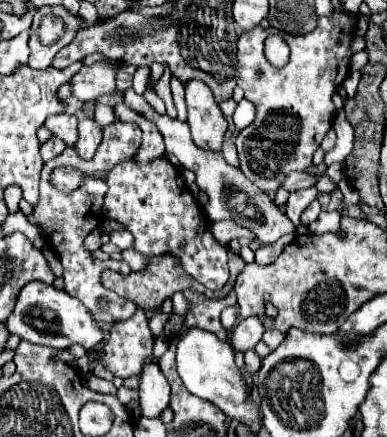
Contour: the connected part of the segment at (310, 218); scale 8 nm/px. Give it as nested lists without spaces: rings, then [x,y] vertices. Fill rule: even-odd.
[[[315,199],[303,213],[301,213],[301,225],[309,225],[309,223],[313,223],[317,217],[319,217],[319,211],[321,211],[321,207],[319,207],[319,201]]]

